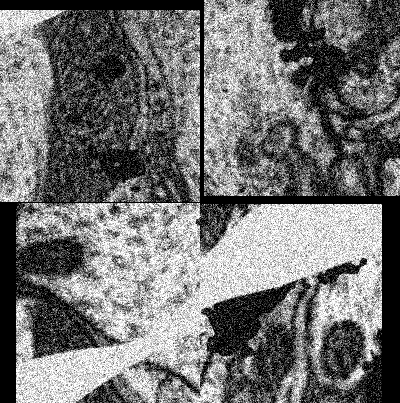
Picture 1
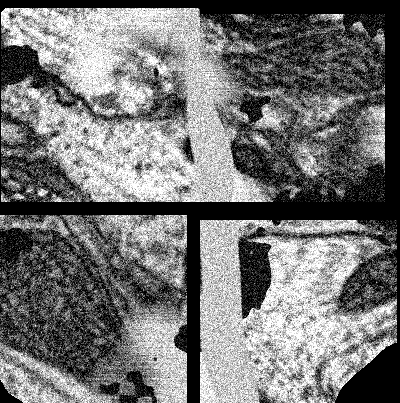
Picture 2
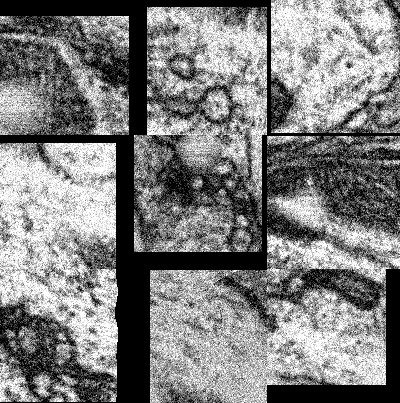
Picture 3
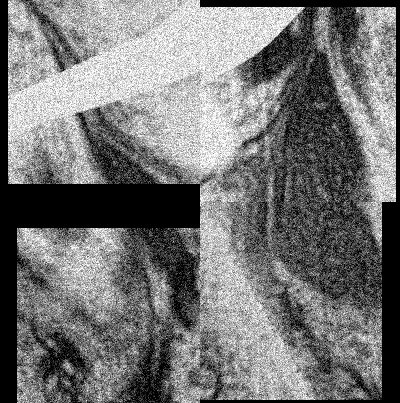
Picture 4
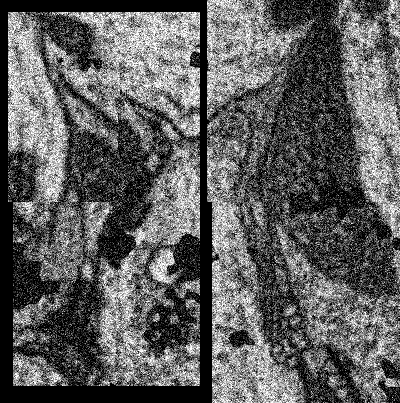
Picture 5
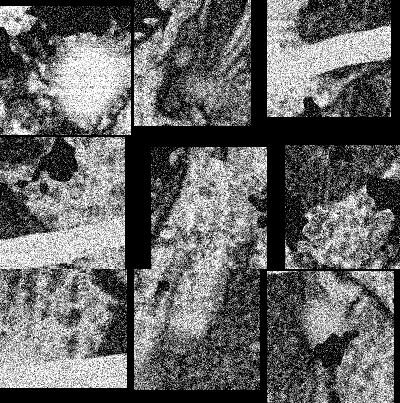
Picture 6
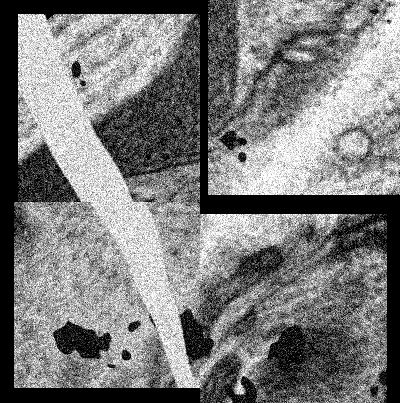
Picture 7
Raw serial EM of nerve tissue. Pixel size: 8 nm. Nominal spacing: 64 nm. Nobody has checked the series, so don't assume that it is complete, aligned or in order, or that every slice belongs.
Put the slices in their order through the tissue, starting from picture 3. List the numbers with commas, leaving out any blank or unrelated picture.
3, 4, 5, 7, 1, 6, 2

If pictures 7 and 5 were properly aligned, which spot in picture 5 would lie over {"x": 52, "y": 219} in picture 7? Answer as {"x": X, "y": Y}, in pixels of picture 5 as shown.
{"x": 276, "y": 45}

